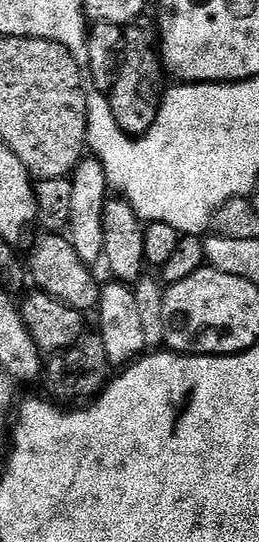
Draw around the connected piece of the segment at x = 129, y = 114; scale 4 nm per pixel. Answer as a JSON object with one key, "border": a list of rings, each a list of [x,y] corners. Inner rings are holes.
{"border":[[[142,17],[135,25],[126,26],[124,32],[121,68],[117,71],[117,80],[113,83],[113,90],[108,92],[108,97],[115,125],[119,125],[125,135],[136,137],[146,135],[159,117],[163,92],[167,87],[167,72],[161,61],[161,32],[154,20],[152,23],[149,17]]]}

